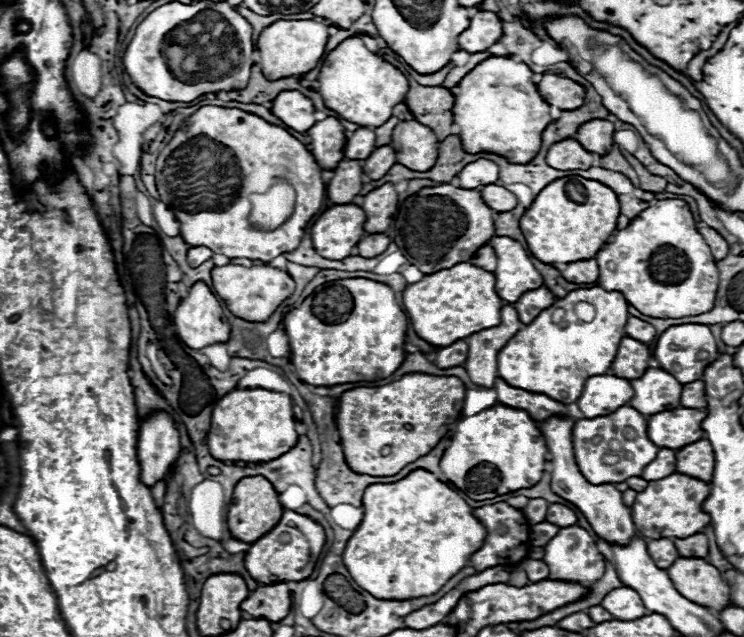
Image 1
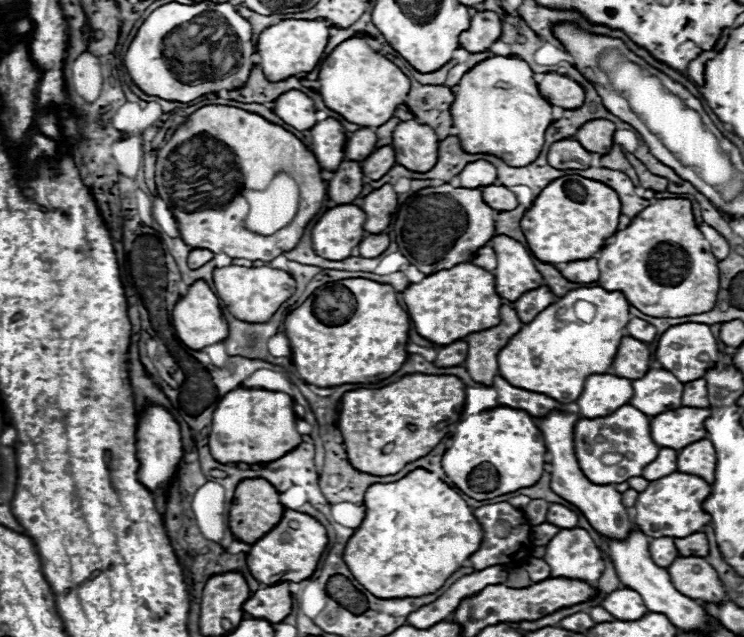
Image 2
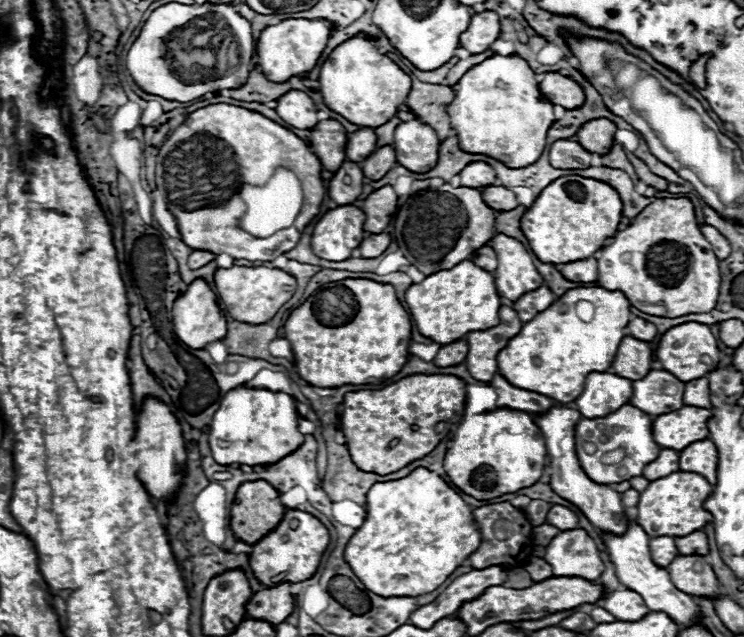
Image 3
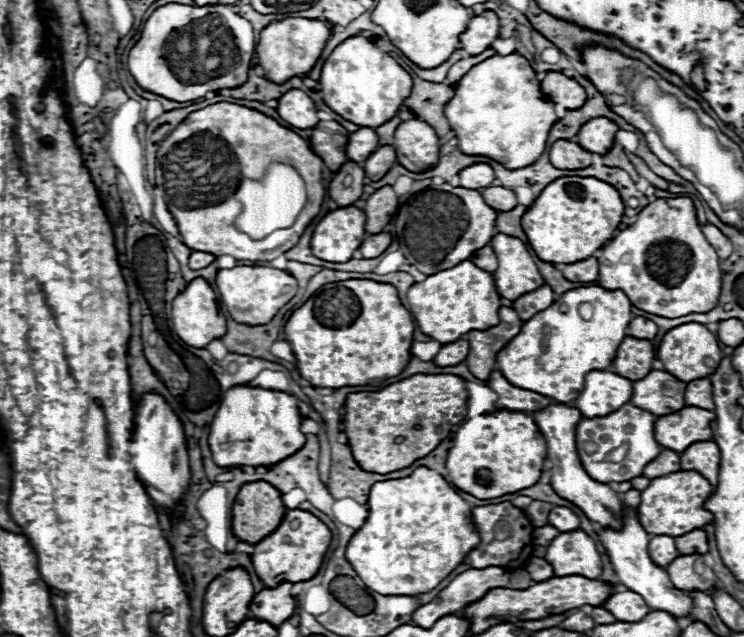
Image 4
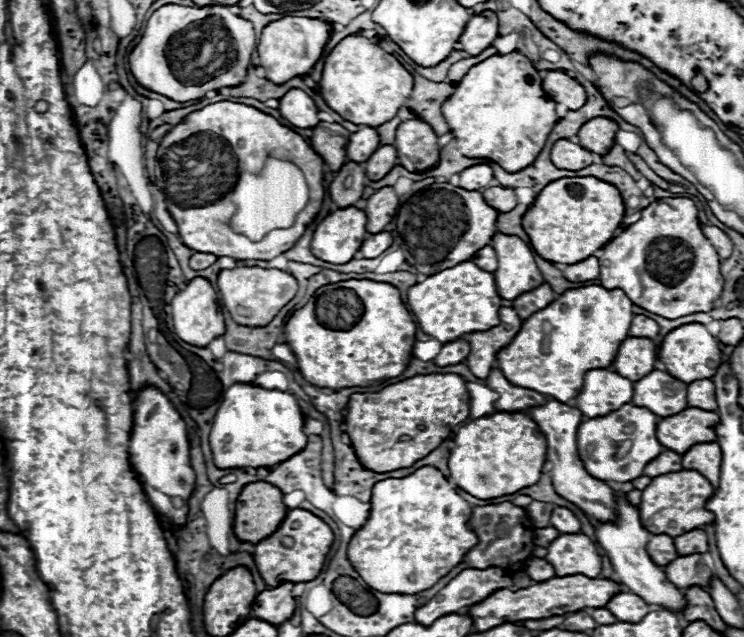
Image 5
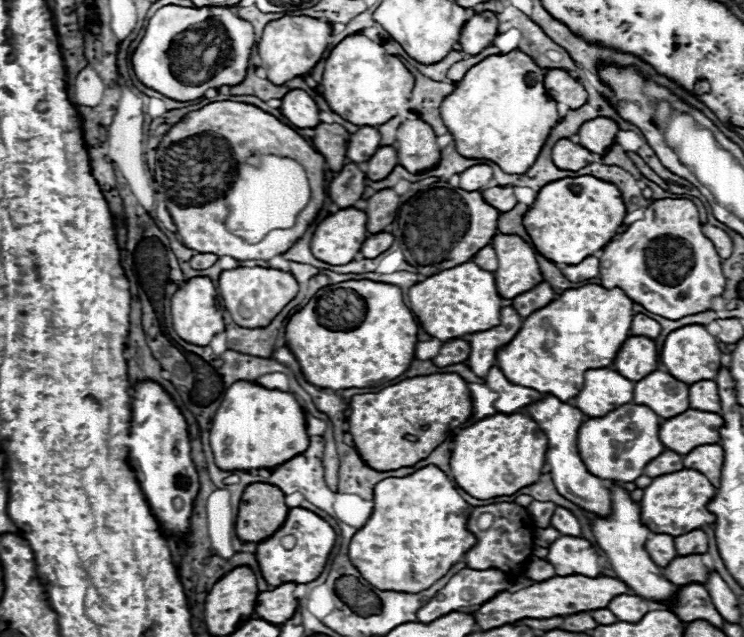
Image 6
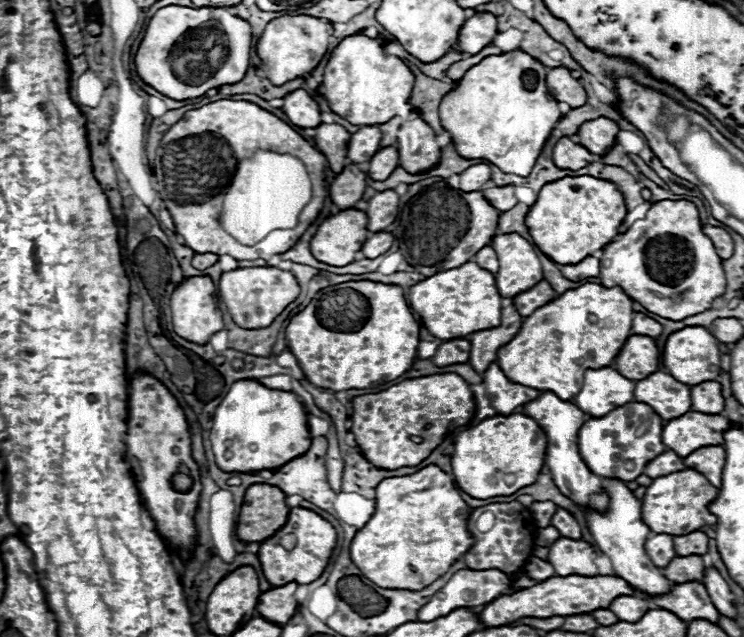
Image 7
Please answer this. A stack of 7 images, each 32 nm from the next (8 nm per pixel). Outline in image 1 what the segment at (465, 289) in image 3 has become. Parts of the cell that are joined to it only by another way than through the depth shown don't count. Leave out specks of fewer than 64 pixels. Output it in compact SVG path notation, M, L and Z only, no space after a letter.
M460 262L448 270L426 274L420 282L404 290L404 310L414 332L432 346L450 346L474 332L500 324L502 300L494 290L494 274L470 262Z

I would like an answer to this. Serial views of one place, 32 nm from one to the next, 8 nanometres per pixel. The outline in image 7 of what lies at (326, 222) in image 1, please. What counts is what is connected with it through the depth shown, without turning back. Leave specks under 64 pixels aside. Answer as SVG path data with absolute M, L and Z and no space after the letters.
M342 210L338 212L336 216L330 216L326 218L316 236L312 238L310 242L310 250L312 250L312 256L318 260L318 262L324 262L324 264L330 264L330 266L346 266L350 262L356 260L356 252L362 248L362 244L370 238L370 232L366 228L368 224L368 218L362 210Z

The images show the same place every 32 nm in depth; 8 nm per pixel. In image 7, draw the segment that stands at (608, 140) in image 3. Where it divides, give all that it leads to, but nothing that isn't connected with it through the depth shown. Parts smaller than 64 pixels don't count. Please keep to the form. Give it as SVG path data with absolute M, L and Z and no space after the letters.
M608 118L588 120L578 130L580 144L588 146L592 154L600 154L600 156L606 156L610 148L616 144L616 134L618 134L618 124Z

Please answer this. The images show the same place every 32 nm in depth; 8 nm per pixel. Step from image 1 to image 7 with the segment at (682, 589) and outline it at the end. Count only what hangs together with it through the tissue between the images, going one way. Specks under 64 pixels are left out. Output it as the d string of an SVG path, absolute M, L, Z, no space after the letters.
M690 554L690 556L676 556L666 568L662 568L662 574L676 582L676 584L684 584L684 582L698 582L704 576L704 562L700 556Z

